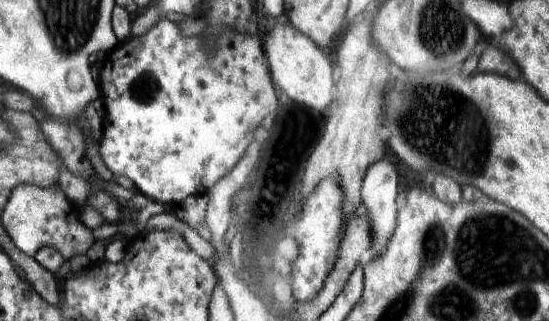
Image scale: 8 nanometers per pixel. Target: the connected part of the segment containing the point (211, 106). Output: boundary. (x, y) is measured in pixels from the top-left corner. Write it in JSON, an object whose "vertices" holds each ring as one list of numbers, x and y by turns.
{"vertices":[[162,16,159,23,146,35,141,37,132,35,114,50,106,52,101,68,100,79,97,81,100,85,100,108,105,118,103,133,98,140,102,162,114,175,122,175,130,179,138,192,166,207,176,208,179,202,187,196,205,194,212,185,226,176,244,156,248,144,254,140,254,130,262,124,262,120,269,116,270,112,275,112,274,108,278,108,278,96,276,96,275,84,271,79,271,71,267,67,267,55,262,52,262,42,258,40,256,35,250,36,225,31,216,37,208,37,206,33,199,36,184,37,180,34,180,28,176,22,169,21]]}

